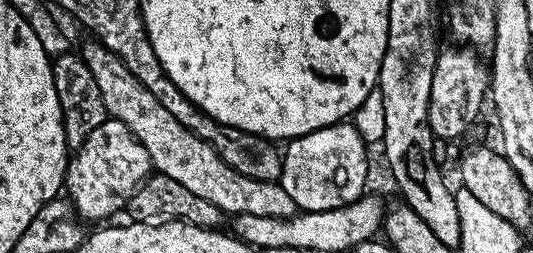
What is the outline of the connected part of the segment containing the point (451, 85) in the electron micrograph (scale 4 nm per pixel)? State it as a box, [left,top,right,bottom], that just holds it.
[429,46,491,141]

